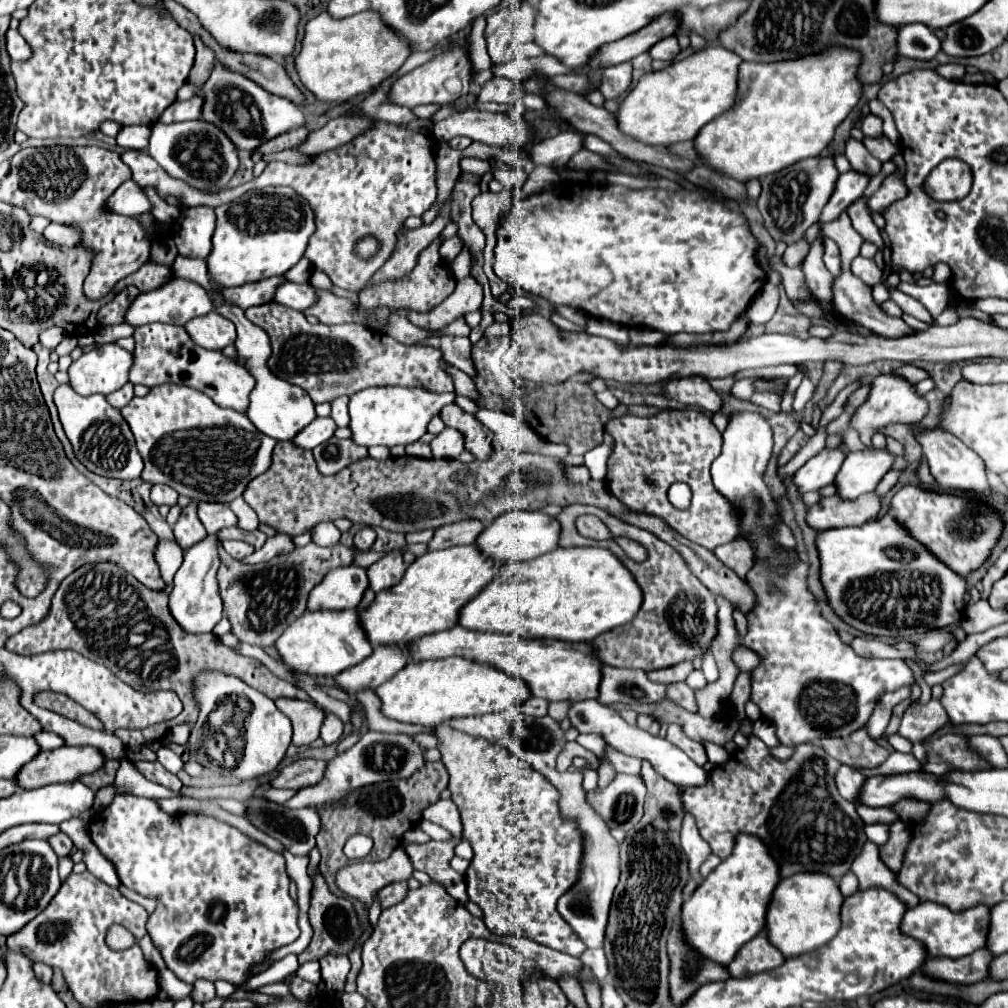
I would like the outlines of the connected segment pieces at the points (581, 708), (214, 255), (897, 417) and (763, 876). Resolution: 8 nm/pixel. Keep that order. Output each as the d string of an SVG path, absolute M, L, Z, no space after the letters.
M598 699L572 703L572 709L568 711L568 717L572 721L572 727L576 727L580 733L600 733L600 735L604 735L608 745L616 747L618 751L622 751L626 755L634 755L638 759L648 759L660 775L664 775L668 781L672 781L676 785L700 787L700 785L704 785L704 781L708 781L708 771L704 771L704 767L700 767L692 759L688 759L688 755L682 753L680 749L676 749L676 745L672 745L670 741L666 741L662 737L656 737L648 731L642 731L638 727L628 725L620 717L618 711L614 711L612 707L602 705Z
M264 187L248 191L214 211L216 229L206 265L210 279L218 287L236 287L264 277L284 275L302 259L308 237L314 233L314 215L310 205L290 187Z
M884 374L874 379L868 399L854 411L854 415L850 419L850 427L856 429L858 435L860 435L860 441L866 447L870 447L872 435L876 435L886 425L892 425L892 423L916 423L926 415L926 411L928 411L926 401L916 395L914 385L897 375Z
M740 835L732 855L724 859L682 905L680 925L684 943L704 959L728 965L740 947L764 929L766 909L778 881L778 863L772 859L766 845L758 837Z

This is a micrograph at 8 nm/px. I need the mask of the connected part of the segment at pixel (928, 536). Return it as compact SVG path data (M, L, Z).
M918 485L902 487L892 497L890 511L900 521L900 525L908 529L910 537L916 537L920 545L924 545L934 557L940 557L944 565L948 565L954 573L960 573L962 577L966 577L970 571L978 569L986 561L1002 531L1000 517L990 507L956 495L932 493Z

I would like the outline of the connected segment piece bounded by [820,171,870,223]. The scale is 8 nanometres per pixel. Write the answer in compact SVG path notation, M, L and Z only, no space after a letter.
M856 171L842 173L838 177L836 189L834 189L828 205L822 211L820 221L822 223L828 223L828 221L836 219L846 207L850 207L856 199L862 197L862 193L866 191L868 183L870 183L870 177L866 173L856 173Z

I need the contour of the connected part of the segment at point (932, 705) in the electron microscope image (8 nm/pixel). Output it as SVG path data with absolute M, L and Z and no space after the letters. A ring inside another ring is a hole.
M930 699L926 705L910 705L904 711L902 723L898 733L906 739L912 741L914 747L920 745L920 741L934 733L938 727L948 723L948 715L940 701Z

